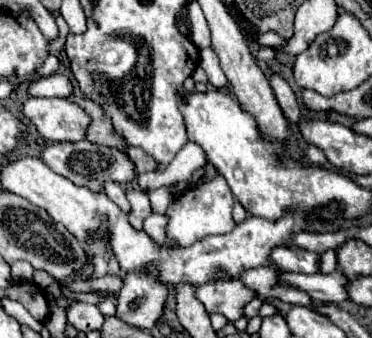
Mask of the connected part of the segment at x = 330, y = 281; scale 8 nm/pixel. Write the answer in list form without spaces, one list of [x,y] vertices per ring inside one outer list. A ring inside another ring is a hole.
[[[282,272],[280,274],[284,282],[302,288],[310,294],[312,300],[316,302],[324,302],[324,304],[336,304],[348,298],[344,284],[348,282],[348,278],[342,272],[332,272],[332,274],[312,274],[312,276],[304,276],[304,274],[288,274]]]

